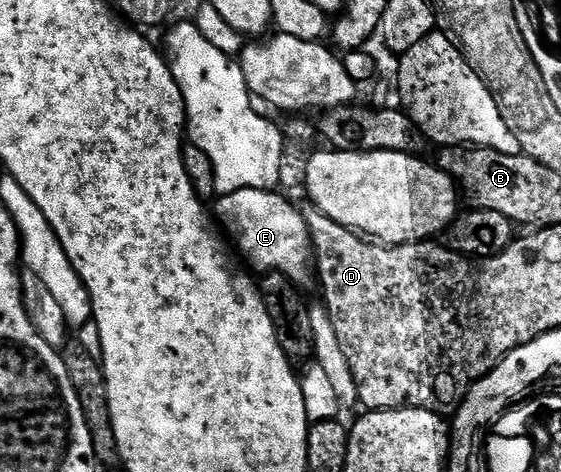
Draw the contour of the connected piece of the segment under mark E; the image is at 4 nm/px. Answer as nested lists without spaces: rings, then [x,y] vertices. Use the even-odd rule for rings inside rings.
[[[270,189],[225,193],[214,202],[213,213],[229,237],[231,232],[230,240],[248,266],[256,265],[260,274],[280,273],[303,287],[313,277],[312,226],[307,225],[306,219],[281,194]]]

